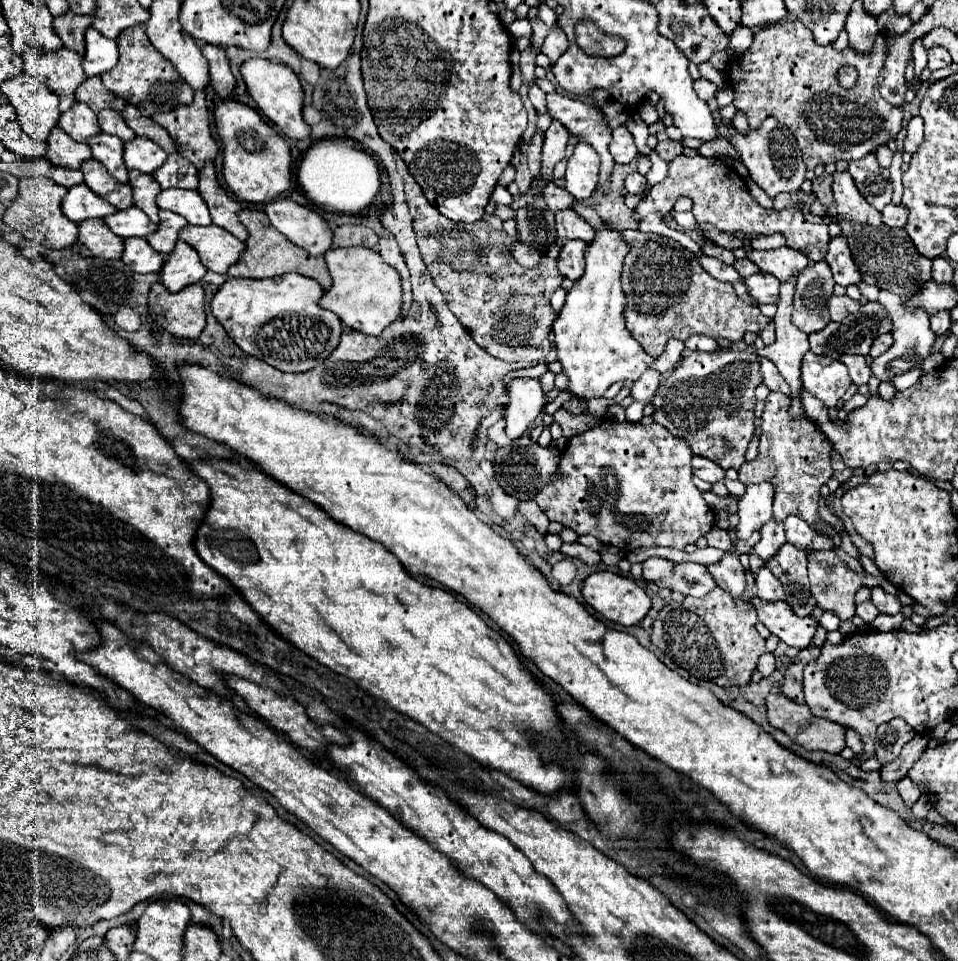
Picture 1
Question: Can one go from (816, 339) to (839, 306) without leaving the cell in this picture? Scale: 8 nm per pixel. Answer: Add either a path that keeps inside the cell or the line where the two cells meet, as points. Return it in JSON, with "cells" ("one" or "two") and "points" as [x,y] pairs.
{"cells":"two","points":[[831,321],[840,322],[840,320],[845,319],[847,315],[857,314],[862,306]]}

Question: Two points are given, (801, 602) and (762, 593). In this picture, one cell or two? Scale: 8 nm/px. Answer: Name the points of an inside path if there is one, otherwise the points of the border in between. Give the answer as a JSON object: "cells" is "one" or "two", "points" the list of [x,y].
{"cells":"two","points":[[765,566],[783,584],[787,592],[786,602]]}

